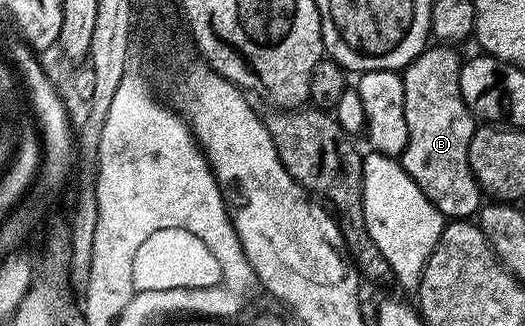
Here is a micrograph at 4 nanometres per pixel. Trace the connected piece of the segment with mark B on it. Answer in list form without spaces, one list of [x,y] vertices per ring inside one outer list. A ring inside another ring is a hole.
[[[435,44],[418,54],[402,71],[405,88],[407,146],[401,155],[403,170],[447,220],[478,215],[481,187],[469,168],[469,140],[477,122],[462,99],[458,49]]]

